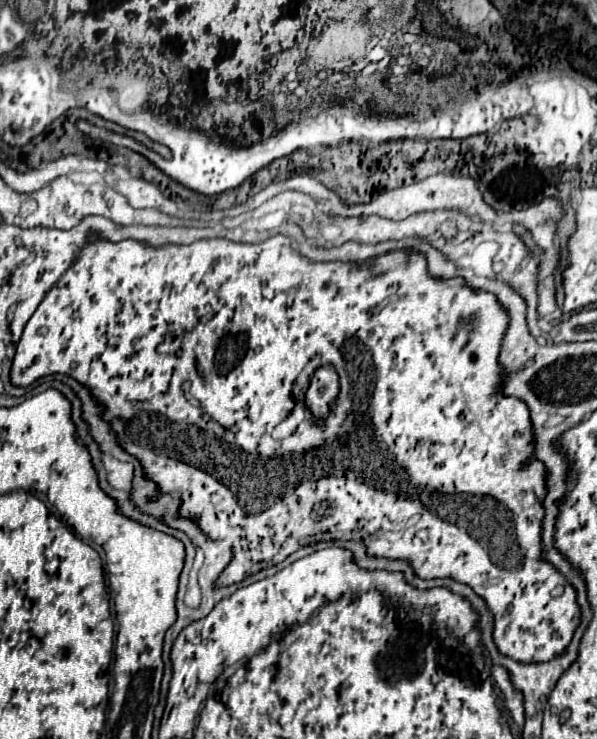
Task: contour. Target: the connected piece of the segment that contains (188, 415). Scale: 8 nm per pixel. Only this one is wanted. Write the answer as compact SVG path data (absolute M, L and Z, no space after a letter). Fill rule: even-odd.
M91 233L89 243L83 253L79 253L75 265L51 287L31 321L25 325L15 361L11 365L11 383L27 387L43 375L65 373L89 387L97 401L105 405L107 411L103 417L107 417L115 429L123 449L143 463L147 475L159 483L163 493L181 493L181 515L197 517L201 529L211 539L233 541L233 561L221 573L219 587L239 583L261 569L281 563L293 551L303 547L299 539L311 533L317 535L317 541L363 539L371 555L409 559L411 565L415 565L415 573L423 579L453 577L455 581L467 583L487 601L491 613L495 615L493 637L501 653L507 653L507 657L515 657L517 661L549 661L555 657L555 653L563 653L563 649L567 649L579 625L581 613L575 601L575 589L563 581L561 573L555 573L555 567L541 563L539 559L543 519L541 501L547 493L543 485L547 471L543 465L539 465L539 461L533 461L527 465L527 469L521 469L523 461L533 453L529 409L515 397L509 399L495 393L497 379L503 379L503 369L497 363L497 355L507 329L507 313L491 293L475 293L463 285L463 279L439 281L427 277L427 265L421 255L395 251L377 257L371 263L371 269L355 267L355 271L351 271L353 267L355 265L311 263L291 249L285 235L275 235L257 245L233 243L227 239L201 239L191 245L165 245L155 249L131 239L109 243ZM175 339L181 343L181 349L175 355L157 353L157 345L171 343ZM315 357L321 357L321 363L333 363L337 367L339 397L333 401L333 411L329 411L325 417L315 417L309 409L305 409L303 421L289 437L273 439L273 429L295 413L297 379ZM223 441L237 447L239 453L225 453L225 447L221 447Z

